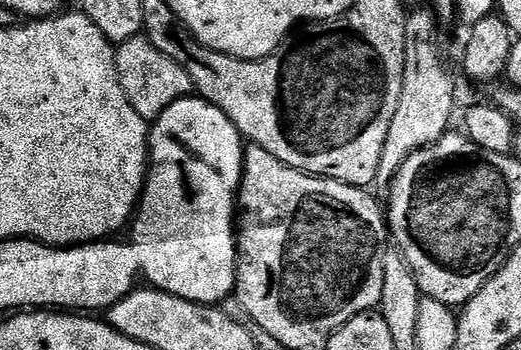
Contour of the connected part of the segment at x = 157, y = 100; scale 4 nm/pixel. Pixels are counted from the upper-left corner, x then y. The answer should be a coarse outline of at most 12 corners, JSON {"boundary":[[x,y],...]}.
{"boundary":[[145,36],[118,43],[129,104],[148,120],[193,90]]}

